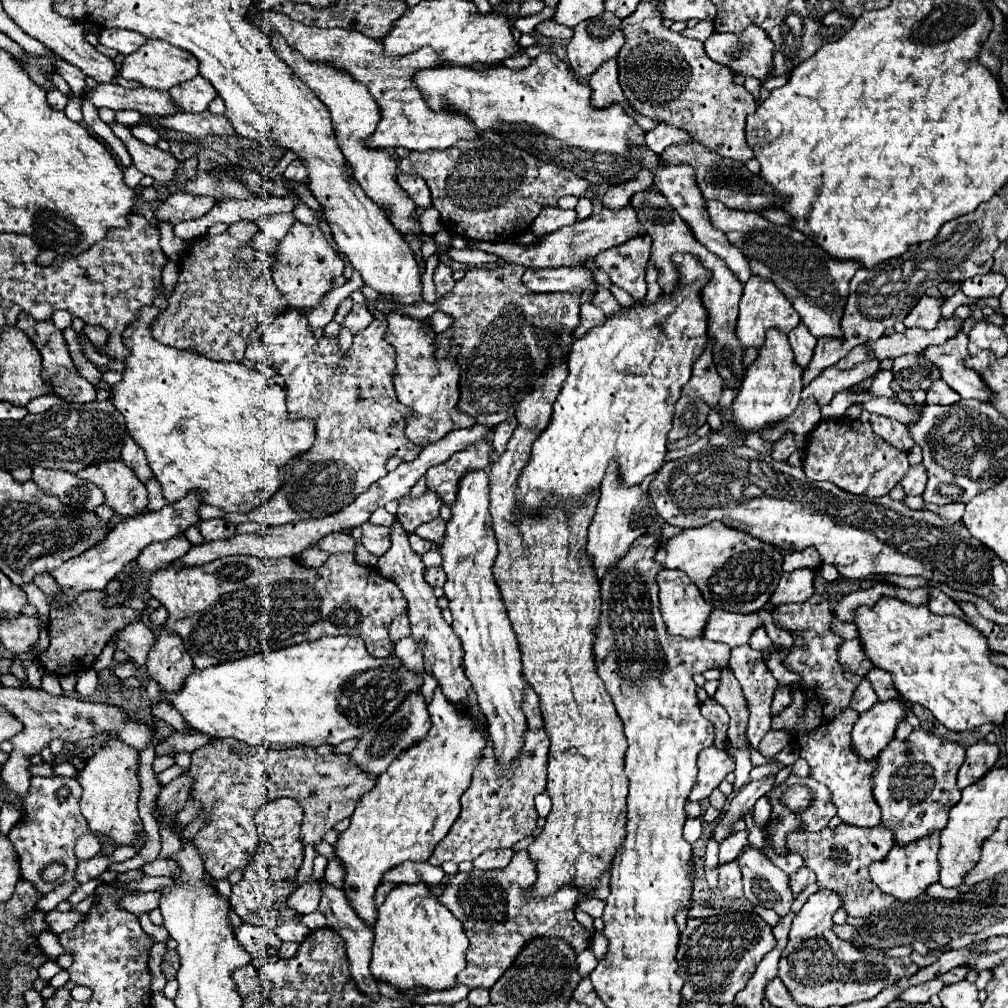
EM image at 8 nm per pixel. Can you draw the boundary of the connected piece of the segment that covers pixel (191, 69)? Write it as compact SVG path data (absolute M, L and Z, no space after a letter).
M146 40L146 44L140 50L132 52L124 58L120 74L128 80L142 82L142 86L146 86L146 88L170 90L172 86L186 82L198 74L198 60L194 54L180 50L180 48L176 48L164 40Z

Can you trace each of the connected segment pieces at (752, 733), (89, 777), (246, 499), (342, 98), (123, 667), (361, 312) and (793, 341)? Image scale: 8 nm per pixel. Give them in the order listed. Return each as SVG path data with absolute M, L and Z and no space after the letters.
M748 644L746 646L736 646L732 648L732 654L730 654L730 670L734 672L736 680L740 682L742 686L742 692L744 692L744 698L748 702L748 710L750 710L750 720L748 720L748 730L746 730L746 736L748 736L748 742L750 746L756 750L760 746L760 740L764 738L764 734L772 728L770 722L772 722L772 716L770 716L770 704L772 704L772 698L774 698L774 690L778 686L778 682L774 680L774 676L768 672L764 660L762 660L762 654L754 648L750 648Z
M114 738L108 742L106 748L96 752L86 768L78 772L78 782L82 786L80 810L88 820L88 828L94 834L110 838L118 846L132 846L138 842L140 832L144 832L142 818L138 814L136 802L140 796L140 782L138 782L138 752L124 744L122 740Z
M144 308L144 312L140 312L140 324L130 324L126 328L124 344L130 348L130 356L124 358L124 374L122 374L124 378L122 378L120 384L112 386L112 398L114 398L114 404L116 404L118 412L126 418L126 426L132 432L134 440L146 452L148 466L152 468L154 478L162 484L164 498L168 500L168 504L172 504L172 502L184 498L188 492L200 492L202 494L200 502L212 504L216 508L222 508L224 512L252 512L252 510L264 506L280 490L280 486L286 482L284 476L290 476L290 470L286 470L288 464L296 456L300 456L300 454L304 454L304 452L308 452L312 448L314 434L316 434L314 420L310 420L310 418L290 420L288 410L286 410L286 390L282 386L278 386L272 378L260 376L258 370L244 368L238 362L212 362L206 356L198 356L198 354L188 352L188 350L178 350L178 348L172 348L172 346L160 344L150 334L150 324L154 322L156 316L158 316L158 308Z
M272 38L272 48L276 50L276 56L282 58L298 76L304 84L308 84L314 94L328 106L330 116L332 116L332 126L334 132L340 140L340 148L346 156L346 162L352 166L356 180L360 182L360 186L364 188L364 192L380 206L388 212L388 220L392 222L392 226L400 232L400 236L408 242L408 246L412 248L412 254L416 256L420 274L424 272L426 264L422 260L422 226L418 222L418 218L414 216L414 210L418 208L410 196L400 188L400 184L396 182L396 168L398 168L398 160L394 156L390 156L388 150L380 150L380 148L370 148L368 144L364 144L364 138L368 138L374 130L376 124L380 122L380 106L378 102L372 98L372 94L368 92L368 88L364 84L360 84L358 80L354 80L348 72L322 64L322 62L310 62L304 56L296 54L286 42L280 42L276 38Z
M130 660L128 662L120 662L120 664L116 664L116 670L112 668L112 674L116 678L120 678L120 680L130 678L130 676L136 676L136 664L132 664Z
M354 302L352 308L350 308L350 312L348 312L348 318L344 318L342 326L346 326L348 330L352 330L352 334L354 334L354 332L360 332L362 328L366 328L368 322L372 322L372 320L374 320L374 316L368 312L368 308L364 304Z
M802 322L792 332L788 332L788 338L790 338L790 346L794 350L796 362L802 368L806 368L808 360L812 360L812 352L814 352L814 346L818 340L808 332L808 328L804 328Z

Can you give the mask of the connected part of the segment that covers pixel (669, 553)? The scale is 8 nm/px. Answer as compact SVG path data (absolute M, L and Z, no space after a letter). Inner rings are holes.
M720 522L702 528L686 528L680 536L670 538L660 546L656 560L666 568L686 572L712 606L728 606L728 610L734 612L760 610L770 600L782 574L782 552L776 546Z

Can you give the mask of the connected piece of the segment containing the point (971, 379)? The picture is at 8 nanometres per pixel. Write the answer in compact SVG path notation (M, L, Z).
M958 332L954 338L946 340L944 344L928 348L928 352L922 352L922 356L928 356L928 360L932 360L932 364L940 368L942 380L950 388L954 388L962 398L990 402L992 392L984 384L982 376L976 370L964 366L964 358L968 356L966 344L968 336L964 332Z

